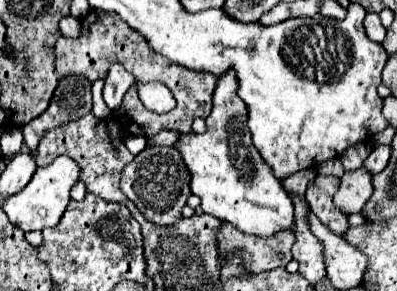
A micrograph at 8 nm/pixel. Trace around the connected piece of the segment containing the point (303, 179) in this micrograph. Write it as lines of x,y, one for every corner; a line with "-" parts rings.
309,168
309,170
301,170
301,172
293,174
293,176
289,176
287,180
283,180
283,188
285,188
287,192
297,192
299,196
303,196
309,180
315,178
315,176
317,176
317,172
313,172
311,168

